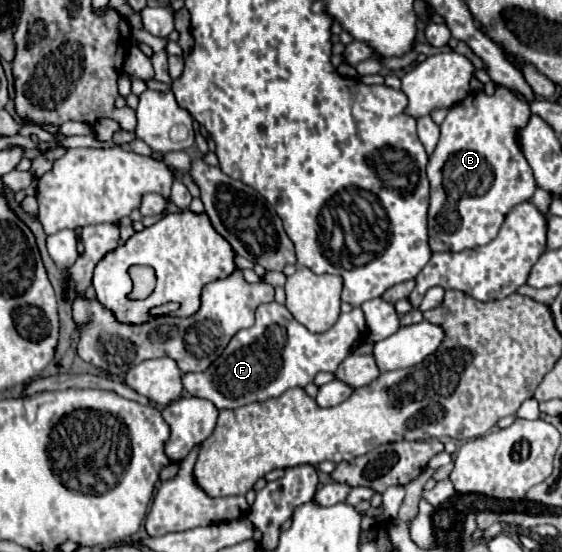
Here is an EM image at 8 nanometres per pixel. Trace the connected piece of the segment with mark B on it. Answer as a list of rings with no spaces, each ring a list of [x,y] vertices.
[[[497,85],[495,87],[495,93],[493,95],[487,95],[485,91],[477,91],[477,93],[469,93],[461,103],[453,105],[445,117],[445,121],[441,123],[441,139],[439,139],[439,145],[435,149],[435,153],[429,157],[429,165],[427,165],[427,175],[429,175],[429,183],[431,183],[431,203],[429,203],[429,245],[431,245],[431,251],[463,251],[463,249],[471,249],[471,247],[479,247],[479,245],[487,245],[489,241],[495,239],[495,235],[499,233],[507,213],[523,203],[523,201],[529,201],[537,189],[535,185],[535,179],[533,179],[533,171],[521,151],[521,145],[519,145],[519,131],[527,127],[529,123],[529,117],[531,117],[531,109],[527,105],[527,101],[521,101],[515,93],[511,93],[509,89]]]

